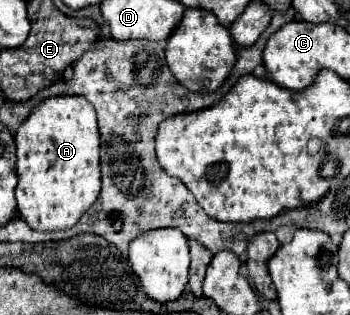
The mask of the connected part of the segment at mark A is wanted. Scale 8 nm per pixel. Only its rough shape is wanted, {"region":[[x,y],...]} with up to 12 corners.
{"region":[[40,101],[16,139],[18,215],[72,227],[100,193],[96,111]]}

